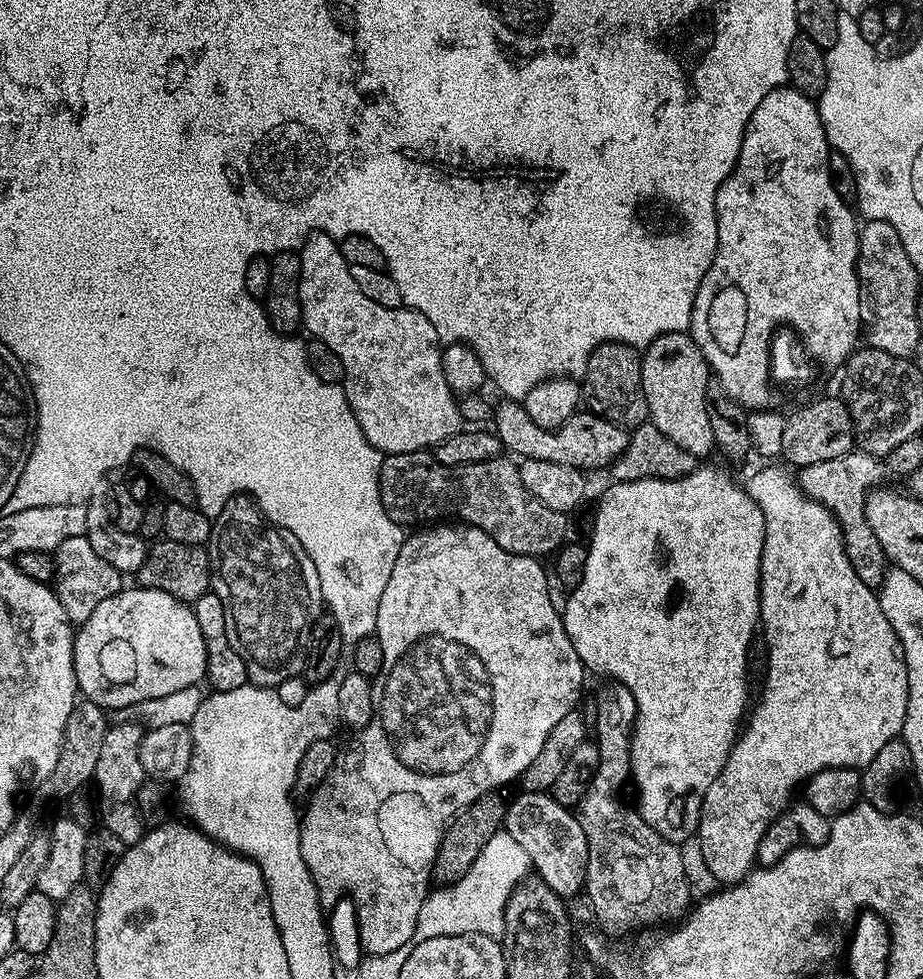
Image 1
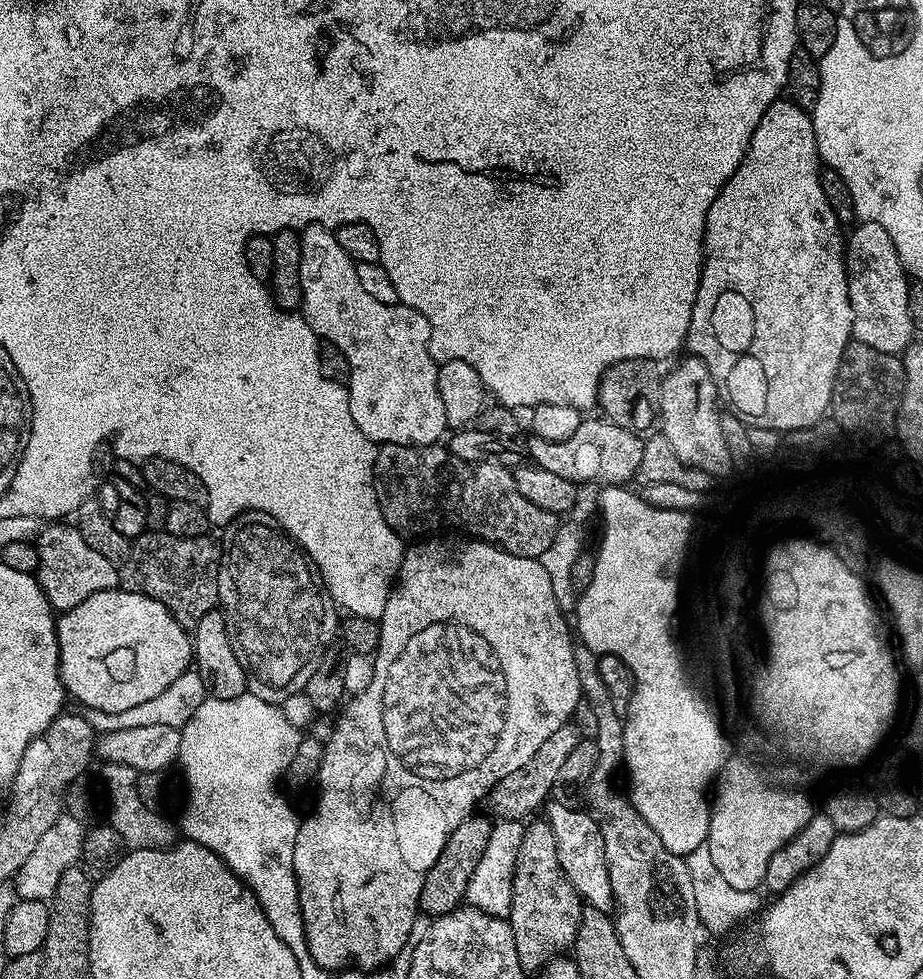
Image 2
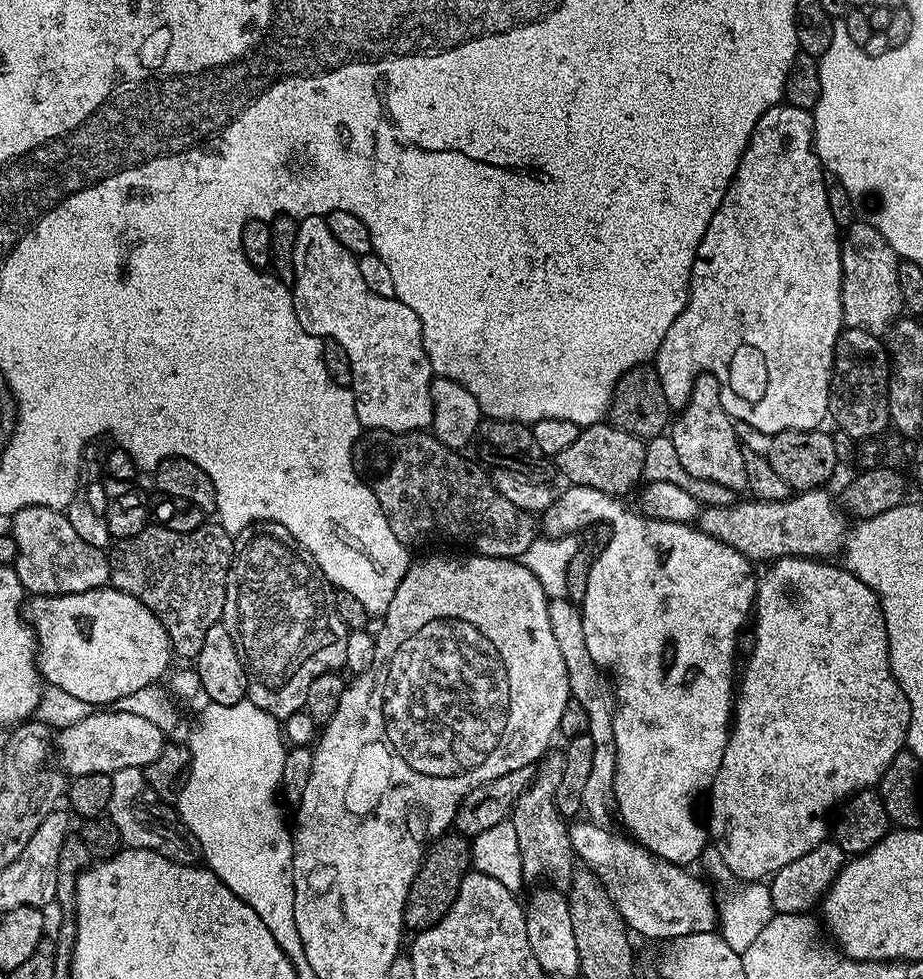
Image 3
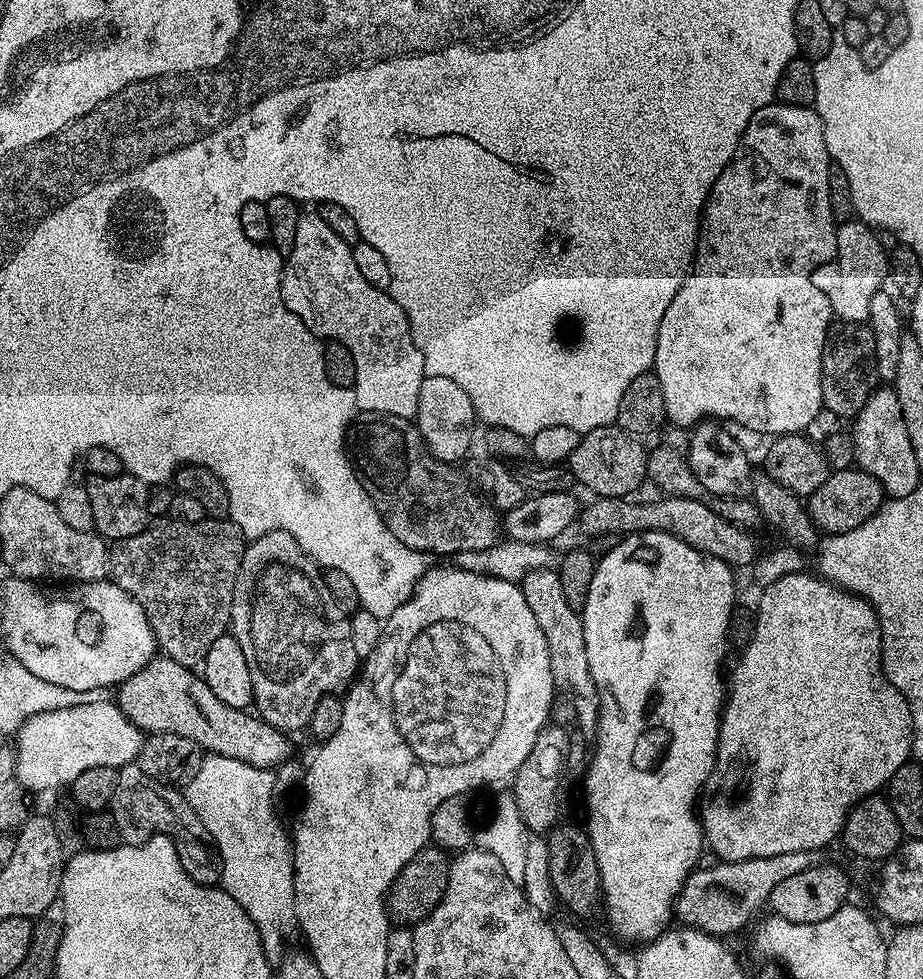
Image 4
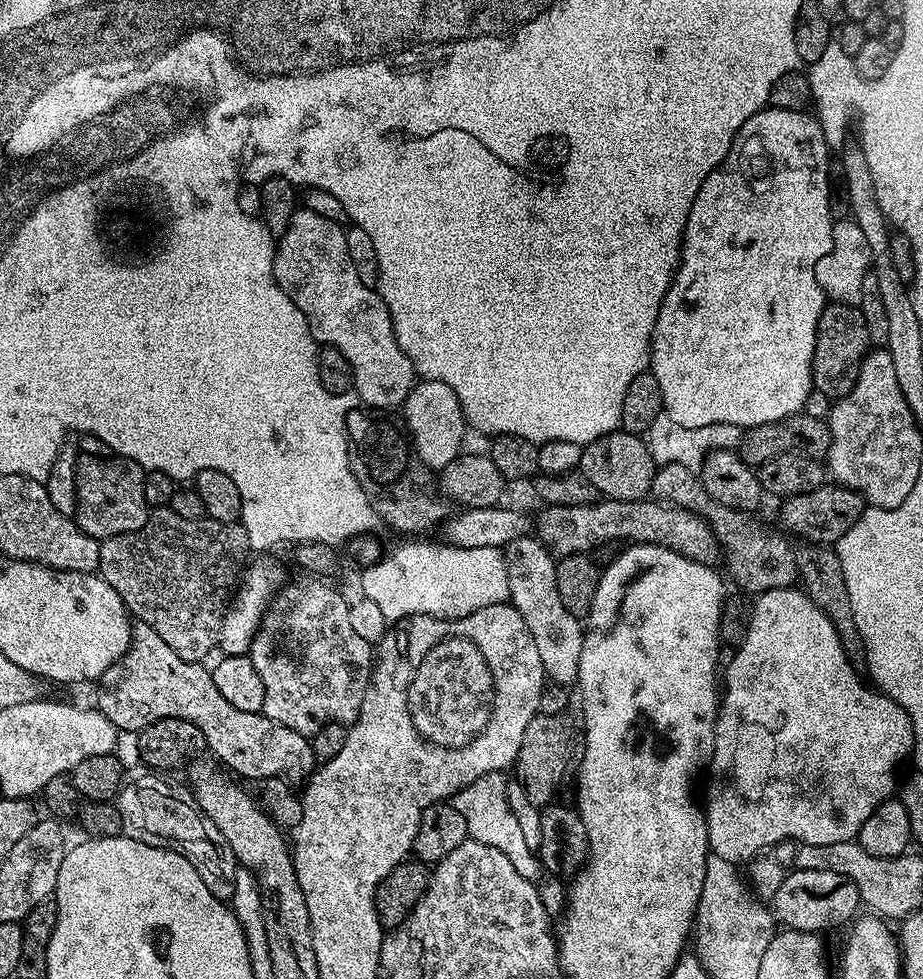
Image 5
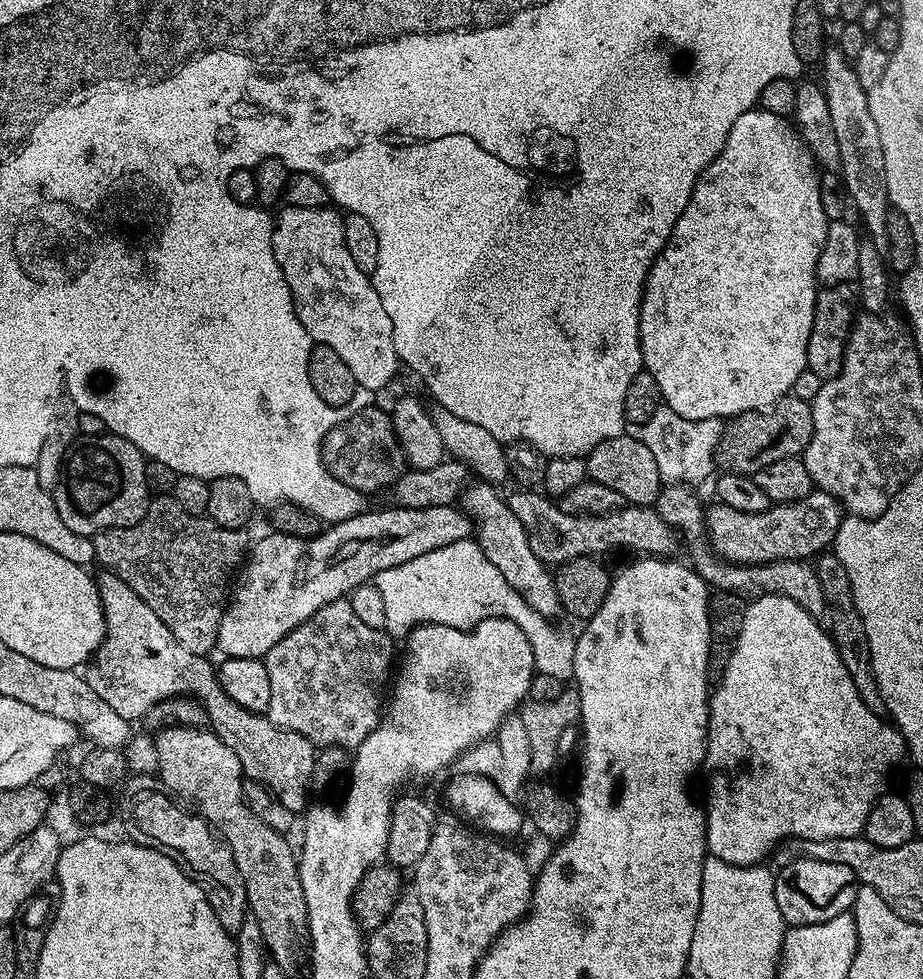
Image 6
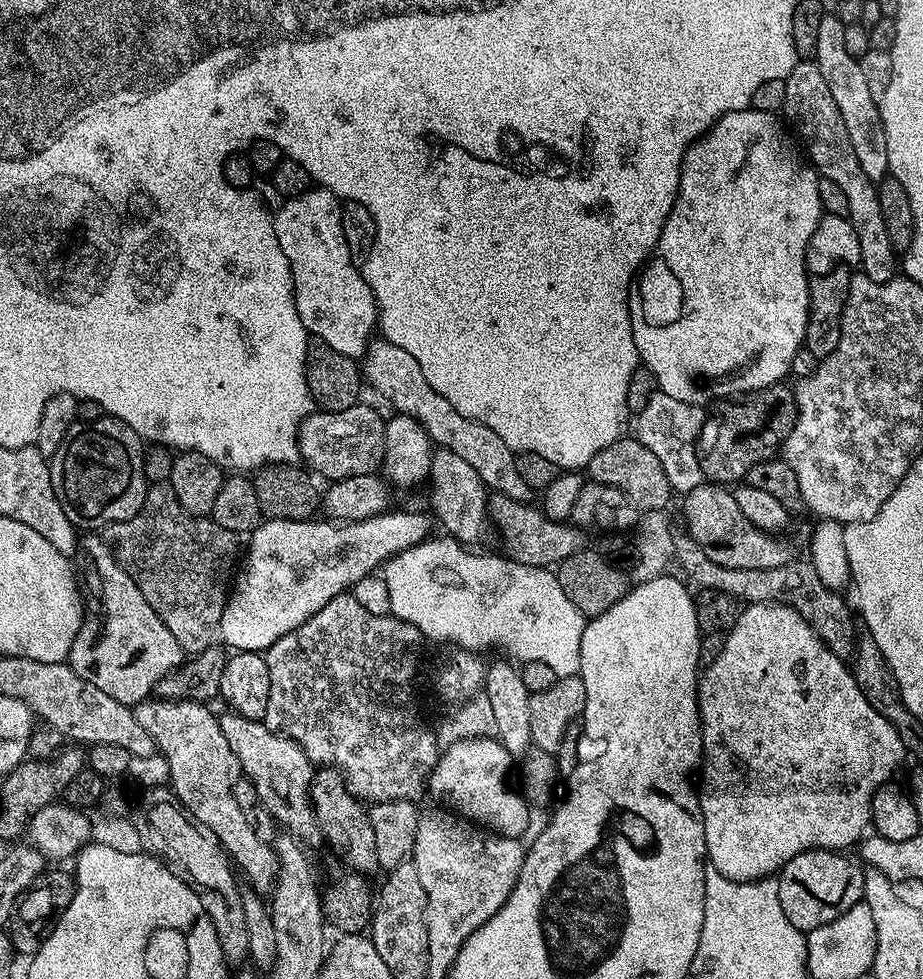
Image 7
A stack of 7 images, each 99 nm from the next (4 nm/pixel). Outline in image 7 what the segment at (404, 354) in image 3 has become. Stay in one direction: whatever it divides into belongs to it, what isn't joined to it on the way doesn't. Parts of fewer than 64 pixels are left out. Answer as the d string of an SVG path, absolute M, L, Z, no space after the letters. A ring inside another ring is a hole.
M313 186L301 196L287 197L283 203L280 209L275 209L272 225L278 246L282 246L282 254L286 254L290 262L294 302L298 318L302 318L302 326L309 337L330 346L330 350L338 350L338 354L353 358L363 357L378 328L378 309L372 287L365 282L363 271L350 258L350 246L346 246L346 234L342 230L344 209L340 197L329 188Z

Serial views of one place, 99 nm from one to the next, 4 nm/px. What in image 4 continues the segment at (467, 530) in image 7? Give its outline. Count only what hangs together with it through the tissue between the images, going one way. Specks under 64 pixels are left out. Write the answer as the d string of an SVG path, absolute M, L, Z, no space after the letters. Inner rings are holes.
M530 570L522 578L522 587L526 594L526 602L530 606L530 611L534 614L534 619L538 621L543 634L546 637L548 649L550 650L551 673L554 676L557 691L568 697L572 702L572 707L576 712L576 724L580 732L579 737L586 741L595 741L599 732L600 717L600 692L594 686L594 680L590 677L589 662L586 657L585 632L583 617L581 613L566 602L566 594L562 594L562 582L559 571L556 570Z

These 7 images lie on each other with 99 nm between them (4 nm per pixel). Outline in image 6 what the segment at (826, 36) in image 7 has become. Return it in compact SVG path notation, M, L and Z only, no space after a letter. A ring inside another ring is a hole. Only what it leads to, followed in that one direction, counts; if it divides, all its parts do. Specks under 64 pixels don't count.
M832 46L824 53L823 64L822 87L826 102L830 106L830 122L834 122L834 136L838 138L839 171L844 181L844 189L848 192L851 207L860 215L868 230L867 239L874 247L881 250L887 249L886 222L890 211L890 201L878 122L874 122L874 114L870 114L868 94L858 82L853 61L846 59L839 47Z

